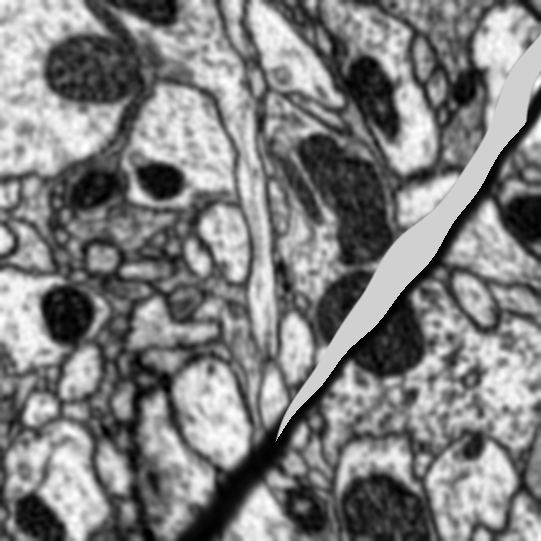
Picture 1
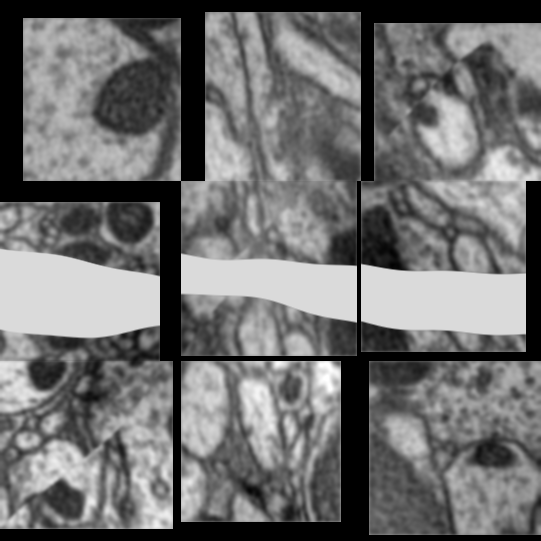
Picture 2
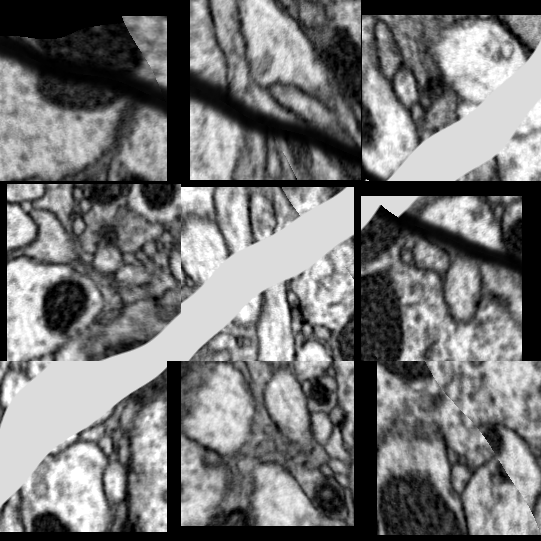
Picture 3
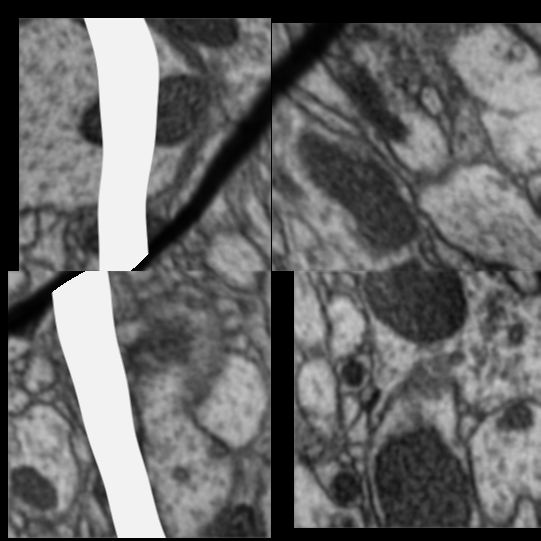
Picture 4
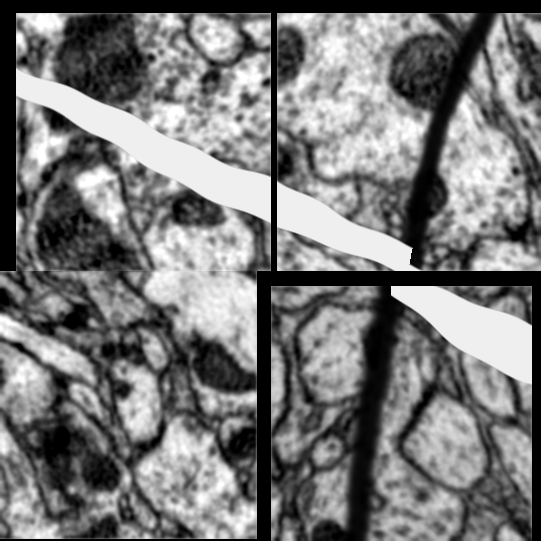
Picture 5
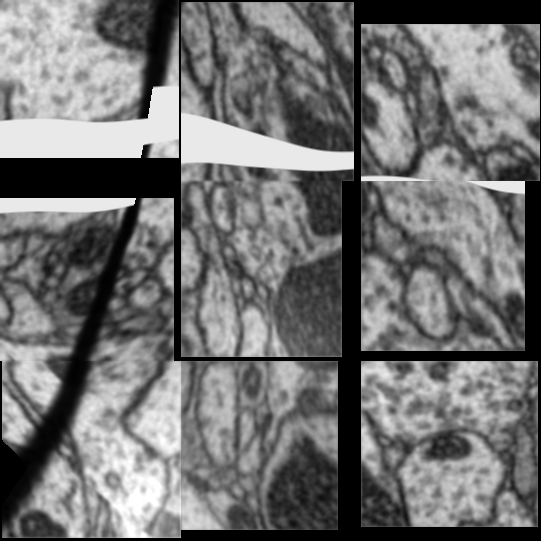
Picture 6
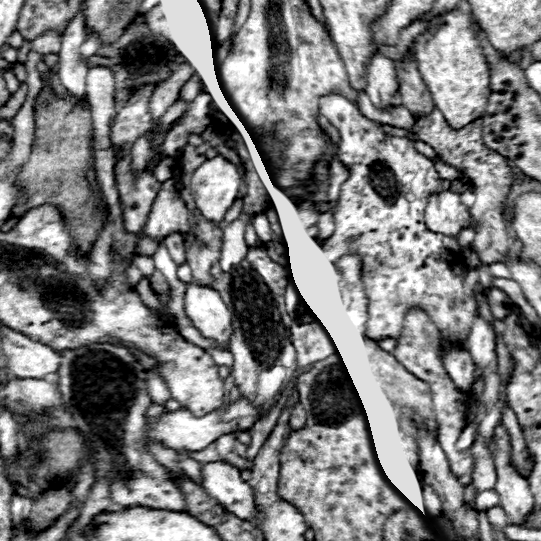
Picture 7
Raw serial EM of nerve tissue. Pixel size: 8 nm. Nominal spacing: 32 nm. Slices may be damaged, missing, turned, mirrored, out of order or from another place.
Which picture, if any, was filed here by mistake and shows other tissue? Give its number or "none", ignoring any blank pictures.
7

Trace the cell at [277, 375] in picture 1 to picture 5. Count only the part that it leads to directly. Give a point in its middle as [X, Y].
[526, 465]

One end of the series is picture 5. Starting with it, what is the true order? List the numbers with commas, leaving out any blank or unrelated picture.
5, 2, 6, 4, 3, 1

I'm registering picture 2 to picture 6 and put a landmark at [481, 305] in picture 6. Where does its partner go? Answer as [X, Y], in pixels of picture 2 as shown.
[517, 258]

